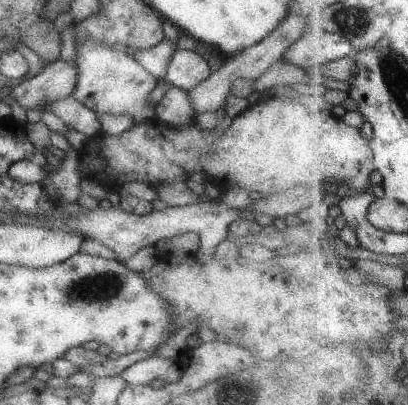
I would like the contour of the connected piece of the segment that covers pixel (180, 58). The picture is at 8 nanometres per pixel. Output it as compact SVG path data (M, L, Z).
M178 49L170 58L166 80L176 87L190 91L212 74L207 59L195 51Z

